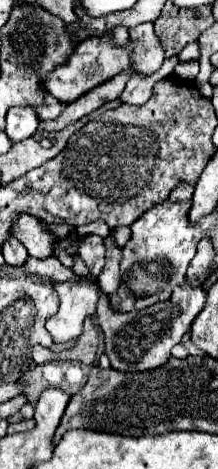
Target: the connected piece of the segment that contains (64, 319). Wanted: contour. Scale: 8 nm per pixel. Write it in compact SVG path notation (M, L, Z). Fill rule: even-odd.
M80 277L80 281L56 283L56 293L60 297L60 307L58 307L58 313L46 321L46 329L54 337L54 343L66 343L70 339L76 339L82 333L82 321L96 313L96 303L100 297L100 285L96 279Z

